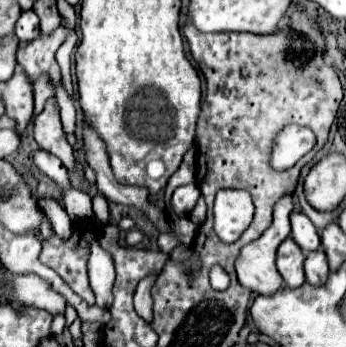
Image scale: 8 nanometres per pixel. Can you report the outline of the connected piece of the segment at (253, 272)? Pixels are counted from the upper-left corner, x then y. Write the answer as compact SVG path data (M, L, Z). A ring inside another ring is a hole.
M284 195L276 207L274 207L274 221L272 225L262 233L260 239L248 243L246 247L242 247L238 259L236 259L236 271L238 271L238 281L242 283L242 287L258 293L258 295L274 295L280 287L282 287L282 277L276 269L276 249L280 247L280 243L290 235L290 213L292 213L292 197Z

